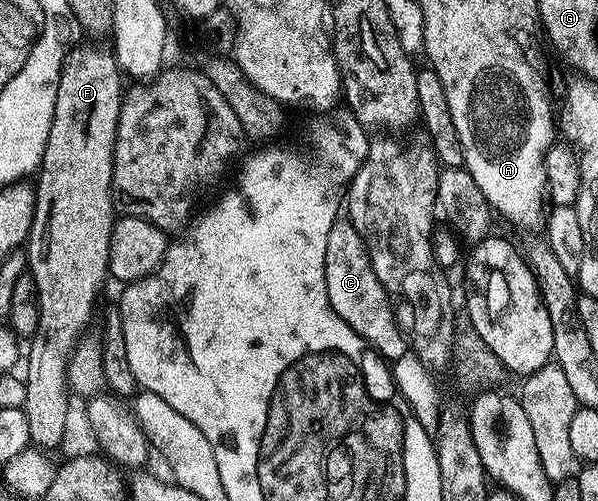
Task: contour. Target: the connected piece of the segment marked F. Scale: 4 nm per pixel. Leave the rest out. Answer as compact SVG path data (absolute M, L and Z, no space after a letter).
M83 46L70 50L66 60L62 62L55 94L55 114L51 118L51 130L47 134L41 167L35 176L37 201L27 241L27 270L35 278L37 333L34 334L33 341L27 344L29 369L23 373L26 386L24 410L30 441L44 450L59 447L65 436L65 423L69 420L69 396L71 397L67 381L68 361L82 335L81 330L93 314L97 291L100 290L101 283L107 280L109 271L109 243L115 219L113 147L123 95L121 80L123 81L123 73L118 68L117 57L112 51L104 52L101 48Z

